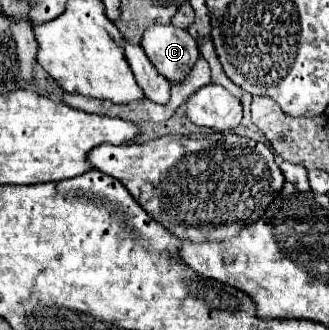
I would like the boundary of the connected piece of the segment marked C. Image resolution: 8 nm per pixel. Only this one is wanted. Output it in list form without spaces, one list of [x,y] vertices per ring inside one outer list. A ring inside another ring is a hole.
[[[174,24],[150,26],[150,30],[142,36],[140,46],[154,68],[170,82],[182,82],[198,60],[198,46],[194,38]]]

